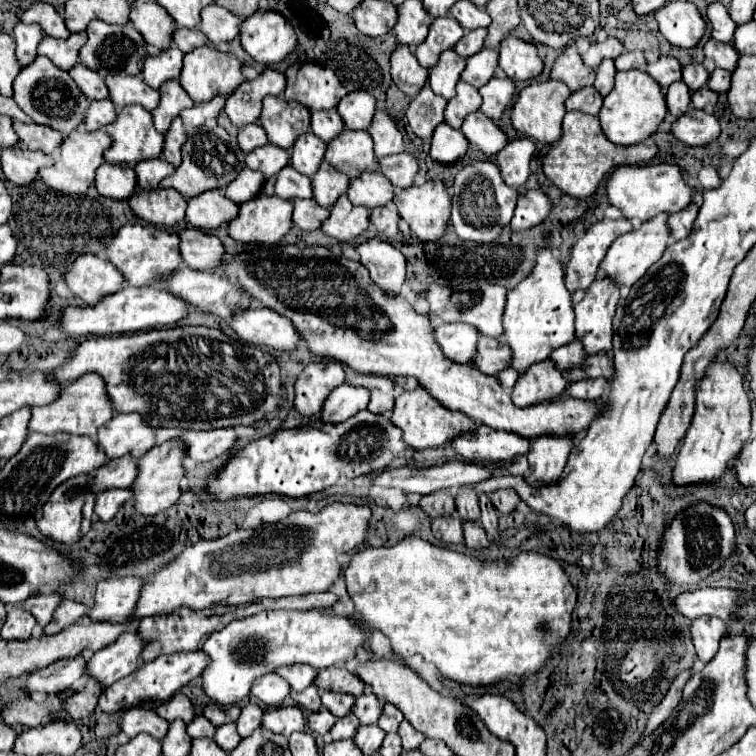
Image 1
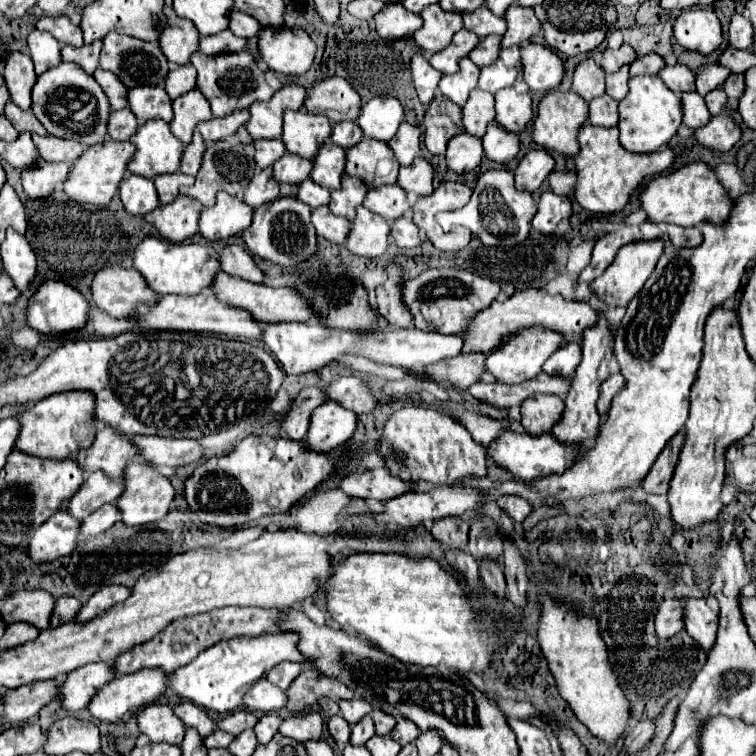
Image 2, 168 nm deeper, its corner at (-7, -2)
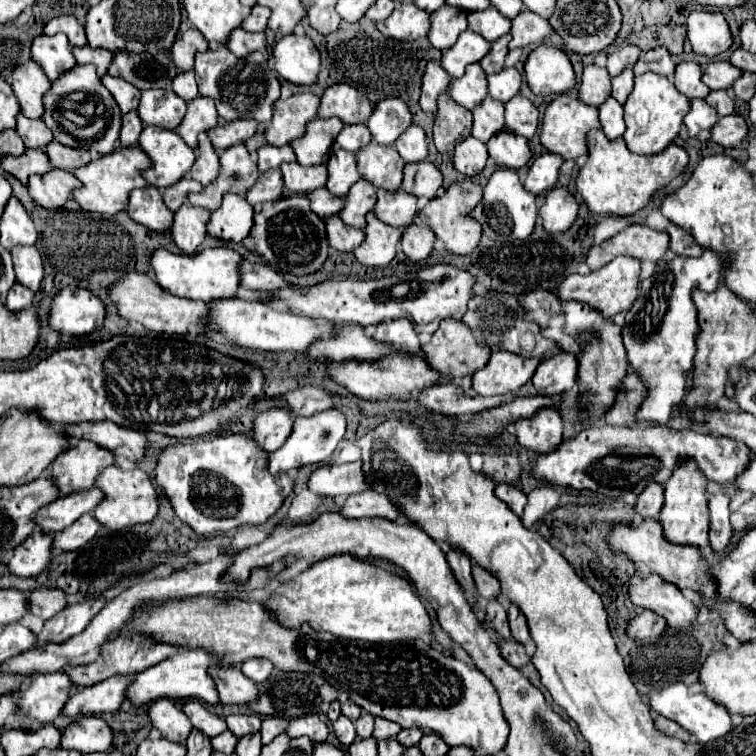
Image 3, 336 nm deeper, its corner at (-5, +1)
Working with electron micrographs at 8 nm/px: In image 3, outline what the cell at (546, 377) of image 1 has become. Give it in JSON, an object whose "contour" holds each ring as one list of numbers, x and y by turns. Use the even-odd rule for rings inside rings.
{"contour":[[540,408,530,420,516,422,518,442,532,452,550,452,564,432,558,408]]}

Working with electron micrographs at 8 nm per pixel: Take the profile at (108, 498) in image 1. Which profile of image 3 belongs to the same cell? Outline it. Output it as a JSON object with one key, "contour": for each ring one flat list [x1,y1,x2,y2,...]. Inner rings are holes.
{"contour":[[84,514,72,526,54,534,54,548,78,550,86,546,96,536,98,530,100,530,100,524,92,518,92,514]]}

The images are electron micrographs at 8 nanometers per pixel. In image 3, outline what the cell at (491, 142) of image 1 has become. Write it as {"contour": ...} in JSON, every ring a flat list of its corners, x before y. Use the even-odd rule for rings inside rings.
{"contour":[[498,132,498,136,492,136,486,142,486,148,488,148,488,154,502,168,518,170,518,168,526,166,532,158,528,140,524,136,512,134,512,132]]}

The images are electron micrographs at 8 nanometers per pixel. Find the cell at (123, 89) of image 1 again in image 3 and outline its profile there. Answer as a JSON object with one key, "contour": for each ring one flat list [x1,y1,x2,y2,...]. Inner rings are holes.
{"contour":[[146,90,140,96,138,116,146,126,174,130,186,112,186,102,172,90]]}

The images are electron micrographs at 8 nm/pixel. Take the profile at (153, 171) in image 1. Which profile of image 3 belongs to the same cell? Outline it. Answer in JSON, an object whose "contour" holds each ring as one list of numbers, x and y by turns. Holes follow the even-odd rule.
{"contour":[[186,176,186,180,178,180,178,184,174,184,174,188,164,190,164,204,168,210,176,212,186,202,188,192,200,192,200,190,202,190,202,184,198,184,196,180]]}

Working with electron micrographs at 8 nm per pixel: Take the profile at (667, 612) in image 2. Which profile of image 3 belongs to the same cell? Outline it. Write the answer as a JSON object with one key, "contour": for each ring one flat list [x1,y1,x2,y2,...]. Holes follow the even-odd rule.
{"contour":[[642,610,630,624,628,624,628,634,632,638,638,640,650,640,650,638,658,638,662,636,666,630,666,622,662,620,662,616,658,616,656,612,646,612]]}

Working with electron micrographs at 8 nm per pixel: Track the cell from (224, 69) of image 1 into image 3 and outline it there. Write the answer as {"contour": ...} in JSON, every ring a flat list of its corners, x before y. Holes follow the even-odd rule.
{"contour":[[226,46,198,52,194,72,196,72,200,96,212,98,216,102,218,114,226,122,236,118,254,118,256,122,264,122,264,124,270,122,272,104,280,96,280,82,276,74,268,68,266,56,262,52,250,52,246,58,238,58]]}

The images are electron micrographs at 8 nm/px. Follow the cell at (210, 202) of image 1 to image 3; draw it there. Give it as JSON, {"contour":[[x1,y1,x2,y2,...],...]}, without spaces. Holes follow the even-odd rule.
{"contour":[[226,194,222,206,210,214,208,234,228,242,242,242,252,228,252,206,244,196]]}

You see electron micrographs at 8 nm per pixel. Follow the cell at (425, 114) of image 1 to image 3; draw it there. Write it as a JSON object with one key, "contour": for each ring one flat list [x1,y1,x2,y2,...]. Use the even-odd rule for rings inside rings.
{"contour":[[446,92,442,96,438,96,438,112,434,118,434,146,438,152,452,152,454,146,468,138,472,130,472,112,462,108,460,104,456,104]]}

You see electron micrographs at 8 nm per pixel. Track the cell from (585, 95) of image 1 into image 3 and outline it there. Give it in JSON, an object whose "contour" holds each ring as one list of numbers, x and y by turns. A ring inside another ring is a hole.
{"contour":[[608,98,606,104,598,106,598,112,600,112,600,128,608,138,618,138,624,134,626,126,622,118,622,106,614,98]]}

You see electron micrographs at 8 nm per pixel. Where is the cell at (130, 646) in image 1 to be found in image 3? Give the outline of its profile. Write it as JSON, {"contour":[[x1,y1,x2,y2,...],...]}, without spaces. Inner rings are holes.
{"contour":[[66,672,36,676,34,684,20,698,20,710,44,724,52,722,56,716,60,716,62,704,66,704,76,688,78,686,74,686]]}

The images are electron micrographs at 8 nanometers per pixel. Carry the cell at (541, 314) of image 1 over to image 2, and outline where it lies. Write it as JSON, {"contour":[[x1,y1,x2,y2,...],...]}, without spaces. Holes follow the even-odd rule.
{"contour":[[536,327,532,331,520,331,520,335,516,335,516,339,512,339,512,343,504,343,504,347,500,347,500,351,492,351,492,355,486,357,484,361,484,369,494,375,496,383,506,383,506,385,516,385,516,383,524,383,528,379,534,379,540,371,544,361,562,345,560,335,556,335,554,331,536,331]]}

